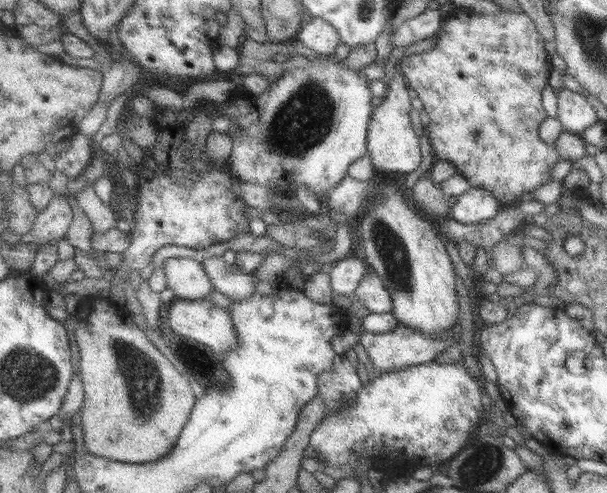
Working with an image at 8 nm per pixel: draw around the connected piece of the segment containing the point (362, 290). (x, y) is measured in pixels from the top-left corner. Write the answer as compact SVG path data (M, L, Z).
M370 271L357 289L359 297L372 312L393 312L395 310L392 292L386 287L384 278L376 271Z

